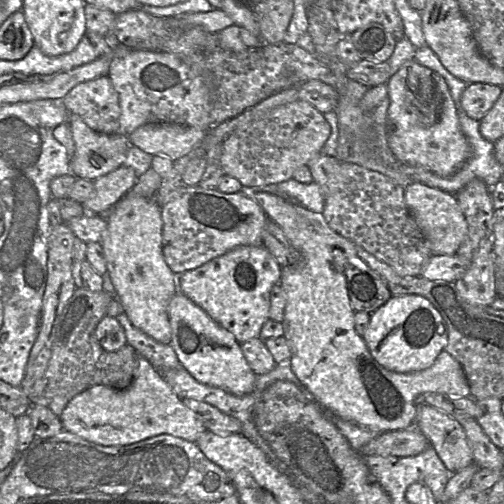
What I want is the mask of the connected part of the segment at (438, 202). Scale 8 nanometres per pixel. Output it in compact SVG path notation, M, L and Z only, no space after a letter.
M420 183L405 187L405 204L422 232L432 256L454 255L464 242L468 232L467 221L455 195Z

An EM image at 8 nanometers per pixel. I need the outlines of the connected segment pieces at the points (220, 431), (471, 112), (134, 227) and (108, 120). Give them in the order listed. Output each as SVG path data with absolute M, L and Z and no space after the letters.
M183 399L181 401L195 414L206 430L223 437L241 434L241 423L238 419L224 414L216 407L205 402L193 399Z
M468 84L461 95L461 106L468 117L480 121L492 108L502 90L502 87L493 84Z
M131 190L108 211L107 228L101 240L106 267L117 298L133 326L169 345L171 326L168 305L178 292L178 276L165 262L162 252L163 222L155 198L132 194Z
M107 76L76 85L62 101L69 113L78 115L93 131L118 134L119 96Z

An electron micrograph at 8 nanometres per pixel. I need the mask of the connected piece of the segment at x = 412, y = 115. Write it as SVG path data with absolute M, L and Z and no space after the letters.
M414 59L405 62L387 84L390 105L386 138L395 158L409 166L425 168L439 176L456 172L470 155L456 107L445 80Z

